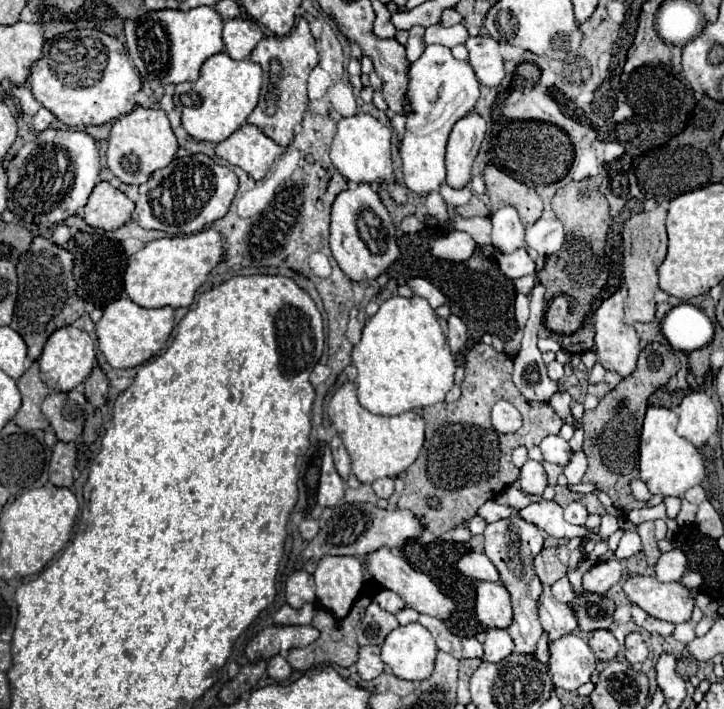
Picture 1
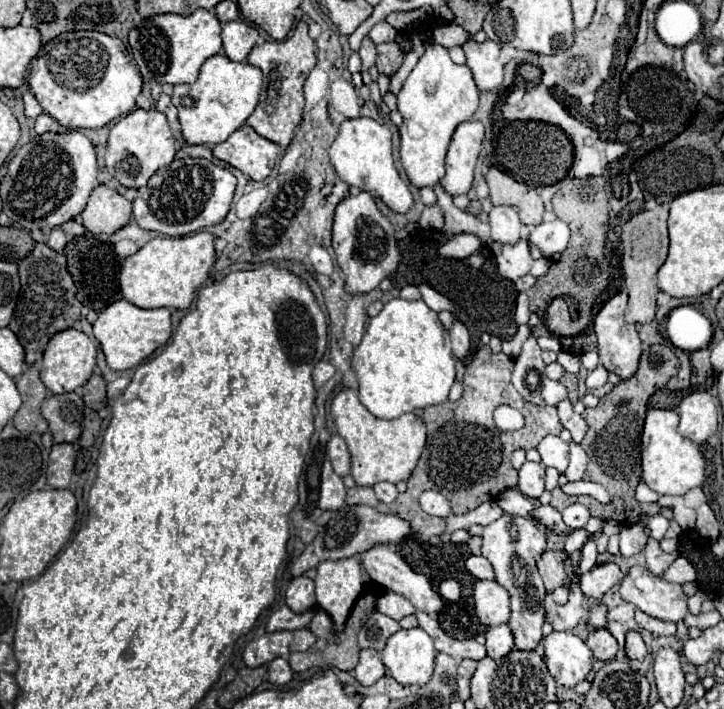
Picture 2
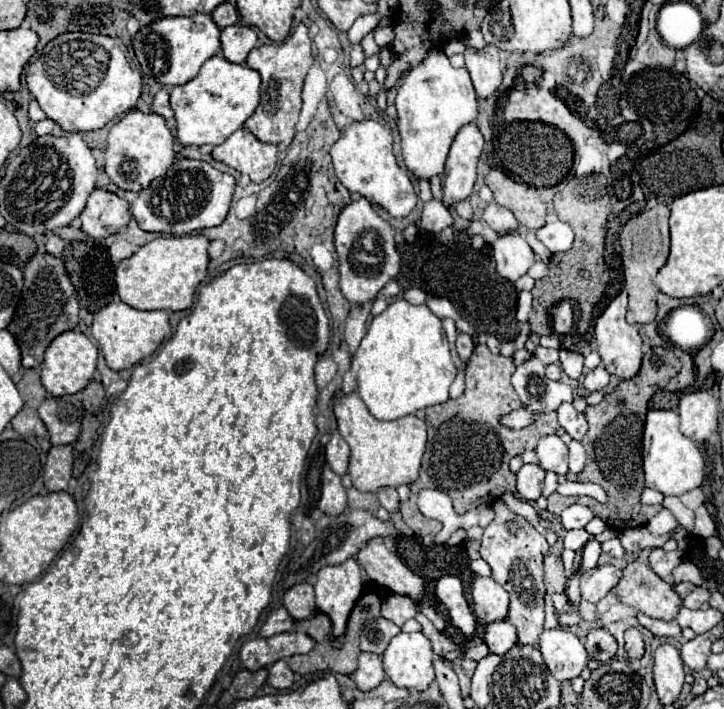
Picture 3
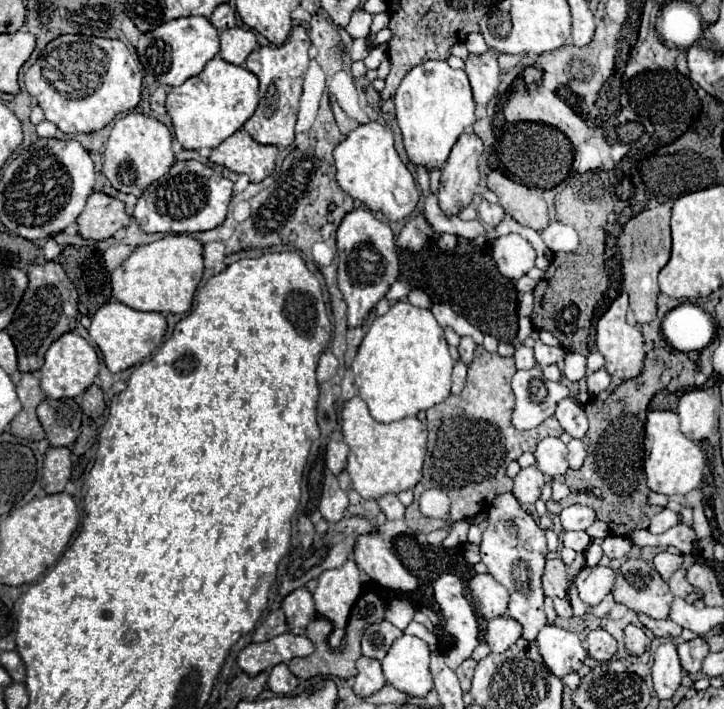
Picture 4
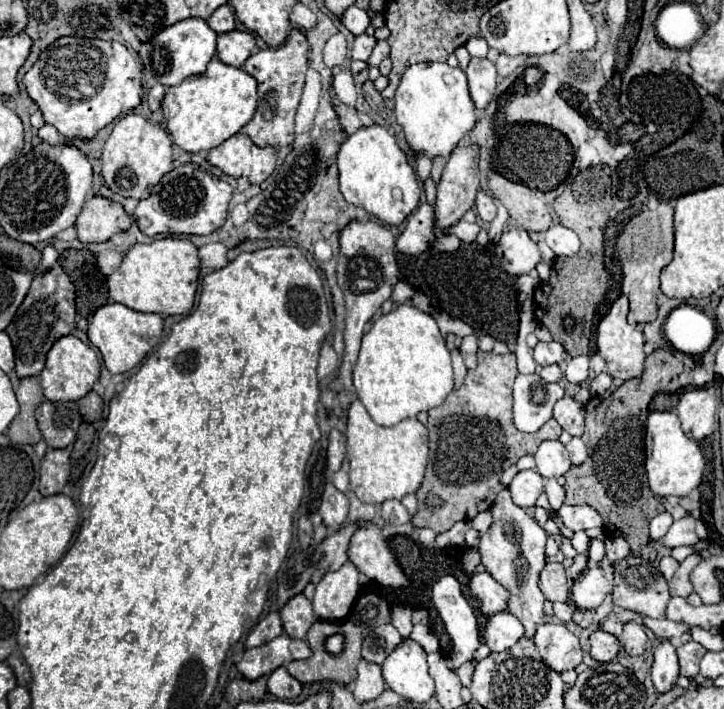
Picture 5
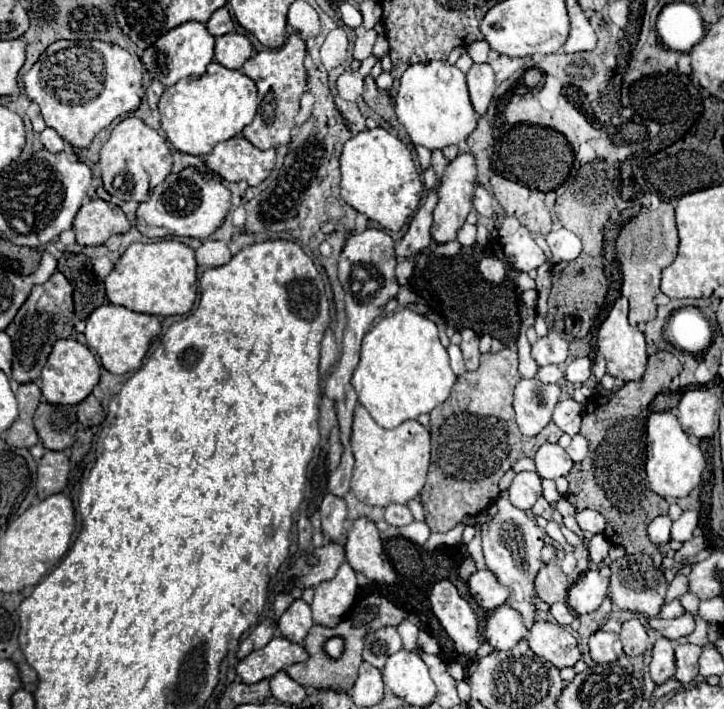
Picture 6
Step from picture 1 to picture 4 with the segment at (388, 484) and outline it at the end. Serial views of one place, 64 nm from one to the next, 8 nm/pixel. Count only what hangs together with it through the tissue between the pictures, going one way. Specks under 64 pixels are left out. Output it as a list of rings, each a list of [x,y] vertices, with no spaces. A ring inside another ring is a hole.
[[[384,494],[384,496],[380,496],[380,498],[378,498],[378,504],[380,504],[380,508],[384,510],[384,514],[386,514],[388,520],[404,518],[404,510],[406,510],[406,508],[402,506],[402,502],[398,500],[396,494]]]

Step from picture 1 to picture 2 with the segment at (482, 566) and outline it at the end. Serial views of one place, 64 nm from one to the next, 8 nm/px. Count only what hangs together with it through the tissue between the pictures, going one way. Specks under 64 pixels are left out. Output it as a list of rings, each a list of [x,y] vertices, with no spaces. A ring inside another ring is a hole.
[[[470,556],[470,558],[466,558],[464,566],[472,576],[476,576],[480,580],[494,580],[494,568],[484,556]]]

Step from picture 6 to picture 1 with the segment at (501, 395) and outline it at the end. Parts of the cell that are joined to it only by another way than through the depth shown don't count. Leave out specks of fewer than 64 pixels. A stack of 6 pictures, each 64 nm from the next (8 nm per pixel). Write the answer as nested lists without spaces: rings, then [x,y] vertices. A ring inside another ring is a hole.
[[[478,342],[466,352],[466,368],[464,370],[466,370],[466,376],[464,376],[464,382],[460,386],[462,396],[454,404],[442,404],[440,402],[440,404],[434,404],[434,406],[426,406],[422,410],[422,418],[426,422],[426,440],[424,440],[424,446],[422,446],[418,458],[414,460],[414,464],[404,472],[406,490],[402,492],[402,496],[398,500],[398,508],[414,510],[416,514],[422,514],[430,520],[436,520],[440,516],[440,532],[434,532],[436,536],[442,534],[442,532],[448,532],[456,526],[466,524],[484,502],[488,502],[500,490],[504,490],[506,486],[510,486],[518,480],[520,470],[510,462],[510,454],[512,454],[514,448],[518,448],[522,444],[536,446],[546,436],[558,434],[558,430],[562,426],[560,416],[548,404],[530,404],[518,392],[518,388],[512,382],[512,360],[504,352],[496,352],[492,346],[486,346],[484,342]],[[502,398],[510,400],[522,412],[524,424],[514,434],[500,434],[490,424],[490,410],[492,410],[494,402],[498,402]],[[430,498],[440,500],[440,508],[430,508],[430,504],[428,504]]]

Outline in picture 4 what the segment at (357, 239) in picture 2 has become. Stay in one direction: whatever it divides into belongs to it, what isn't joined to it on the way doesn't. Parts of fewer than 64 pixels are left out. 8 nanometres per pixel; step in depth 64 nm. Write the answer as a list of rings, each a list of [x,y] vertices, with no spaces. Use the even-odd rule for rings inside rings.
[[[356,206],[348,212],[336,232],[338,246],[338,286],[348,304],[348,326],[360,326],[370,310],[388,292],[398,278],[400,262],[396,254],[394,234],[388,224],[374,218],[366,206]]]

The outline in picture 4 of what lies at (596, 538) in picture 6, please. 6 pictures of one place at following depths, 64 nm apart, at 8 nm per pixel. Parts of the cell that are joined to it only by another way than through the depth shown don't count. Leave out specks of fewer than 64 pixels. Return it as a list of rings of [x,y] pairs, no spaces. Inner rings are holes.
[[[596,541],[591,542],[585,553],[586,567],[594,567],[598,565],[603,556],[603,550]]]

